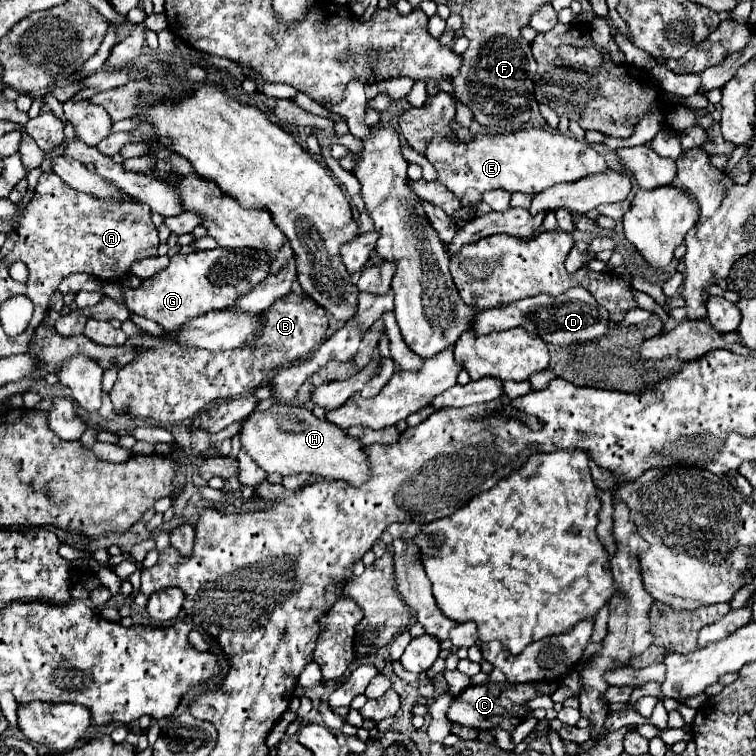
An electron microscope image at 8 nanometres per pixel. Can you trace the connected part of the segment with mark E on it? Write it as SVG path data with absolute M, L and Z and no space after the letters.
M544 127L522 129L508 135L476 135L476 141L470 145L460 141L452 143L446 141L446 137L434 137L434 141L428 145L426 159L438 171L438 181L444 183L456 197L462 197L466 189L506 189L510 193L520 191L536 195L550 185L572 183L608 169L604 157L588 143Z

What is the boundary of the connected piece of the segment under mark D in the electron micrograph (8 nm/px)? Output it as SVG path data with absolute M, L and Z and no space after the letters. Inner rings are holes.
M572 287L558 297L536 295L530 299L516 301L510 307L480 311L476 323L472 325L472 329L476 329L478 335L486 335L492 331L506 331L514 327L524 327L530 333L538 333L548 345L586 343L586 341L600 339L608 333L608 313L606 309L602 309L602 305L594 301L594 297L586 289Z

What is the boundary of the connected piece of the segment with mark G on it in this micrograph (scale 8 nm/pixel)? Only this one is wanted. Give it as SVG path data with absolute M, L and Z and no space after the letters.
M216 247L210 251L196 251L196 253L188 253L188 255L178 253L170 259L170 265L166 269L162 269L148 281L142 281L140 287L124 289L124 301L132 313L156 321L166 331L176 331L190 317L198 317L212 309L226 309L230 305L234 305L234 301L240 295L246 295L254 285L258 285L268 275L268 269L270 269L270 265L266 261L266 253L258 253L256 249Z

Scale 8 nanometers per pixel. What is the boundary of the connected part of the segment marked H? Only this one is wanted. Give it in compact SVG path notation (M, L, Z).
M272 405L266 411L256 411L248 417L248 421L244 423L244 427L240 429L240 439L242 439L242 447L246 449L246 453L266 471L266 473L280 473L282 477L288 475L298 475L298 473L310 473L310 475L318 475L322 479L340 479L346 481L352 487L360 487L362 483L366 483L366 479L370 479L370 463L366 461L366 451L360 445L358 439L350 437L344 429L340 429L334 423L328 423L326 419L318 419L310 409L302 407L302 405Z

